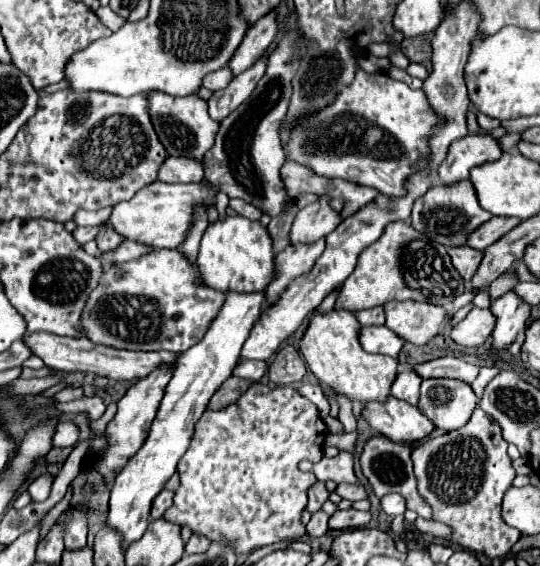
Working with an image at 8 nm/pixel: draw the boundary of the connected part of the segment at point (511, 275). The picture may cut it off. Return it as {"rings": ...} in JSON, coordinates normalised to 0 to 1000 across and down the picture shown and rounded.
{"rings":[[[939,479],[915,495],[906,505],[906,521],[909,532],[924,527],[935,516],[946,512],[950,505],[961,500],[957,486],[950,479]]]}

